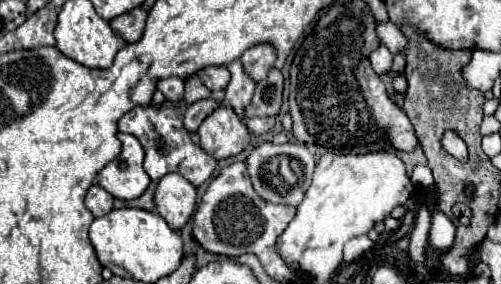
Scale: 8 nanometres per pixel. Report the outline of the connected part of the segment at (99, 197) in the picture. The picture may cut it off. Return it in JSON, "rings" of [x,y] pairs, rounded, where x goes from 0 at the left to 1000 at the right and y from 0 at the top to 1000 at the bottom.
{"rings":[[[184,651],[172,680],[172,729],[188,764],[204,764],[216,743],[224,743],[224,715],[228,715],[228,694],[196,651]]]}

